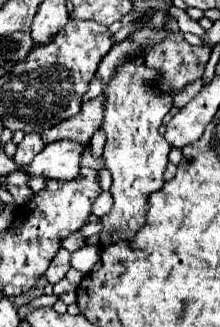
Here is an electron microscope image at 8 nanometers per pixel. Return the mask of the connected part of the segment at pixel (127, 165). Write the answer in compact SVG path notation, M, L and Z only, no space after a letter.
M143 55L131 59L123 67L117 69L109 85L105 87L105 119L101 125L101 131L107 135L105 143L105 167L113 175L113 185L111 185L111 195L115 199L113 209L101 217L101 233L99 241L131 241L137 231L145 225L145 213L147 213L147 195L163 187L163 171L167 167L167 155L171 151L171 145L165 141L165 137L159 133L163 117L171 111L171 95L161 95L159 91L153 89L153 81L157 79L157 71L149 69L143 65Z

